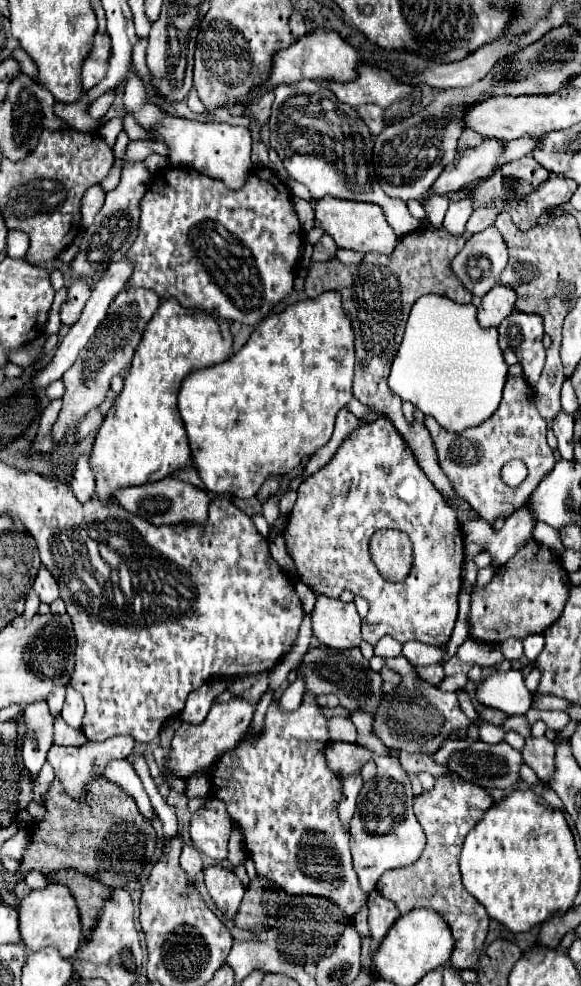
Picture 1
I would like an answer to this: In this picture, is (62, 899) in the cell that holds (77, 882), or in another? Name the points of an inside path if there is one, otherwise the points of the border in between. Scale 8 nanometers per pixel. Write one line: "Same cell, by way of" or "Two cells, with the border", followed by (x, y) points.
Two cells, with the border (50, 882), (59, 882), (69, 888), (80, 913), (83, 931)

